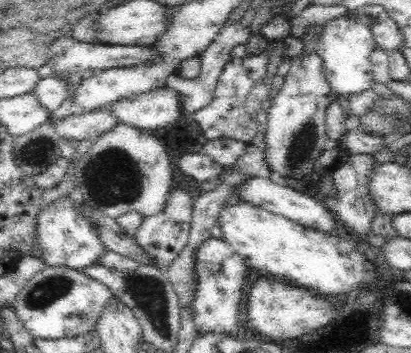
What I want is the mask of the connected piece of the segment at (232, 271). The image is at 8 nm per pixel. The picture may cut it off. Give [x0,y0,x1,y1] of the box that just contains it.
[190,238,248,337]

